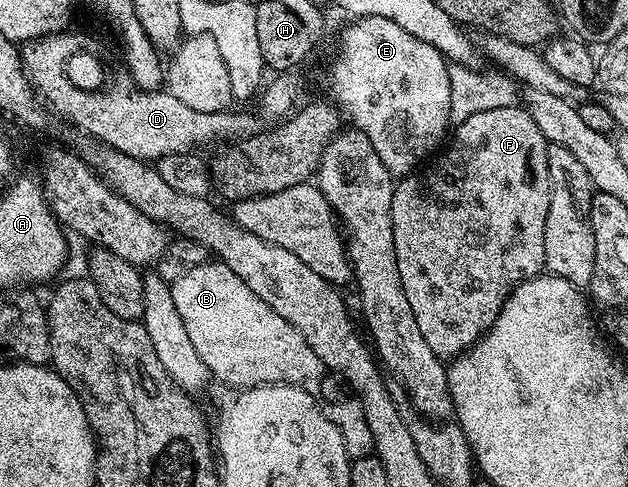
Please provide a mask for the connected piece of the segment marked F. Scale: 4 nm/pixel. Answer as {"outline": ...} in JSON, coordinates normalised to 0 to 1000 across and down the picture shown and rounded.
{"outline":[[[838,220],[766,226],[766,234],[753,234],[753,242],[723,257],[717,287],[704,306],[704,312],[707,310],[705,322],[694,333],[693,347],[675,343],[666,359],[643,361],[629,378],[626,423],[623,425],[626,505],[632,513],[632,554],[639,563],[639,587],[645,587],[645,612],[651,620],[651,630],[658,634],[658,645],[664,653],[664,671],[669,674],[672,690],[677,692],[677,702],[683,702],[683,719],[689,719],[689,727],[696,727],[702,735],[723,735],[732,731],[736,723],[742,723],[753,706],[753,694],[760,694],[756,686],[769,669],[766,661],[787,657],[782,645],[795,641],[791,624],[803,624],[814,598],[831,575],[846,575],[866,556],[868,448],[874,439],[873,294],[861,275],[855,251],[839,232]]]}

